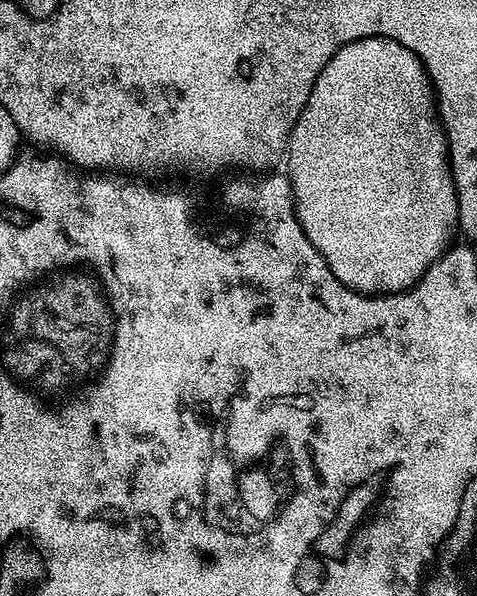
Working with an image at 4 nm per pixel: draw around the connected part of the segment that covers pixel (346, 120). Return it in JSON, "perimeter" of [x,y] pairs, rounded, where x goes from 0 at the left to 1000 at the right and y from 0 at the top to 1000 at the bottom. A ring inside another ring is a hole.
{"perimeter":[[[769,62],[719,76],[702,89],[702,96],[694,96],[694,102],[677,109],[652,149],[652,163],[644,163],[644,176],[635,176],[627,203],[618,203],[618,216],[606,232],[602,292],[614,319],[623,369],[635,391],[644,391],[644,404],[652,404],[652,411],[660,411],[677,438],[686,438],[694,458],[702,458],[702,465],[711,465],[711,471],[719,471],[719,478],[727,478],[740,488],[755,488],[759,495],[811,495],[866,482],[887,465],[893,451],[920,433],[925,423],[943,413],[941,399],[948,398],[950,386],[954,389],[960,386],[958,319],[933,317],[933,297],[925,287],[908,284],[899,263],[899,223],[904,223],[899,213],[918,198],[908,138],[899,133],[883,99],[870,89],[862,89],[862,82],[836,76],[836,69],[803,62]]]}

